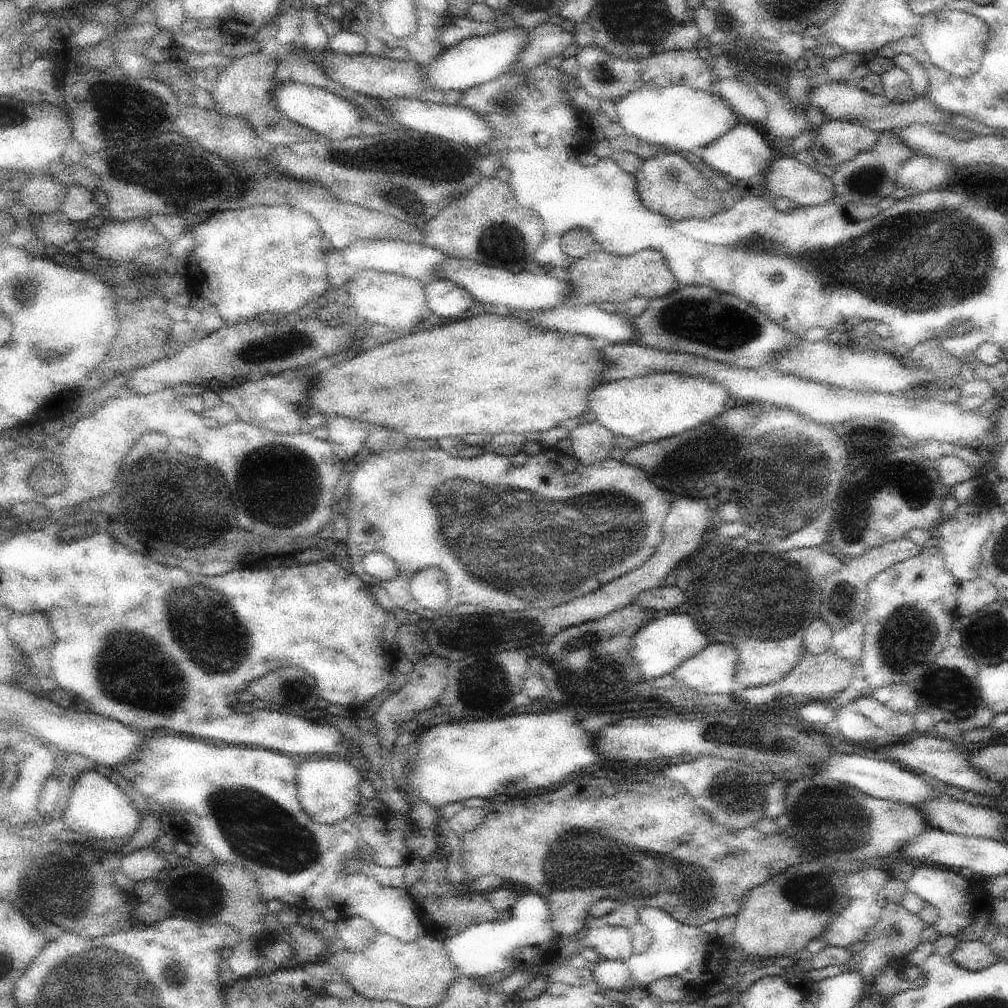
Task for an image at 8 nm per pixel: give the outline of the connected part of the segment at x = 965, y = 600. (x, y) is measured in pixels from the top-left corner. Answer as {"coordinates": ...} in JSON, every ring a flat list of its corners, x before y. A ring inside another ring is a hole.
{"coordinates":[[980,575,972,580,959,583,959,593,957,596,957,616,968,616,978,610,986,608,995,600,1000,599,997,588]]}

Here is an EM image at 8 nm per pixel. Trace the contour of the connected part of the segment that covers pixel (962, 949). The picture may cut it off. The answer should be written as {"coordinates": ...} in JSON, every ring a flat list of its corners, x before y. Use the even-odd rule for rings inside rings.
{"coordinates":[[980,939,958,941,954,944,953,959,966,970,980,972,1000,960,999,956]]}

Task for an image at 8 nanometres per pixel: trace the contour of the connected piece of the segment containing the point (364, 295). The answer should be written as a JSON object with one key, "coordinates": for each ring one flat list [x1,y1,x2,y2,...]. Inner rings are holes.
{"coordinates":[[368,269,357,271,348,283,348,304,353,310,370,324,388,326,391,332,398,332,402,337,410,334,410,330,429,312,425,284,418,279,405,277,398,273,389,273]]}

